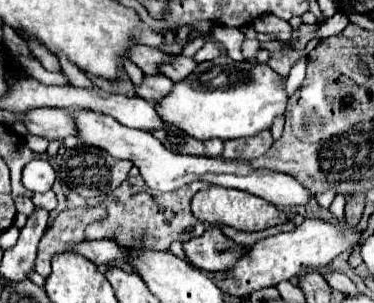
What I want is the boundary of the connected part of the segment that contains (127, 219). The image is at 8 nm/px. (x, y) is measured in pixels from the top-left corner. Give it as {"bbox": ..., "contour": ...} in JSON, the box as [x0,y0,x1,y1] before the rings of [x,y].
{"bbox":[86,176,206,250],"contour":[[[128,176],[108,198],[106,198],[106,208],[108,208],[108,218],[94,222],[88,226],[86,238],[90,240],[100,240],[100,238],[110,238],[116,240],[124,246],[142,246],[142,248],[152,248],[152,250],[168,250],[174,240],[186,242],[206,230],[206,226],[190,212],[190,200],[192,196],[206,188],[206,182],[192,182],[188,186],[182,186],[174,192],[158,192],[150,190],[142,176]]]}

